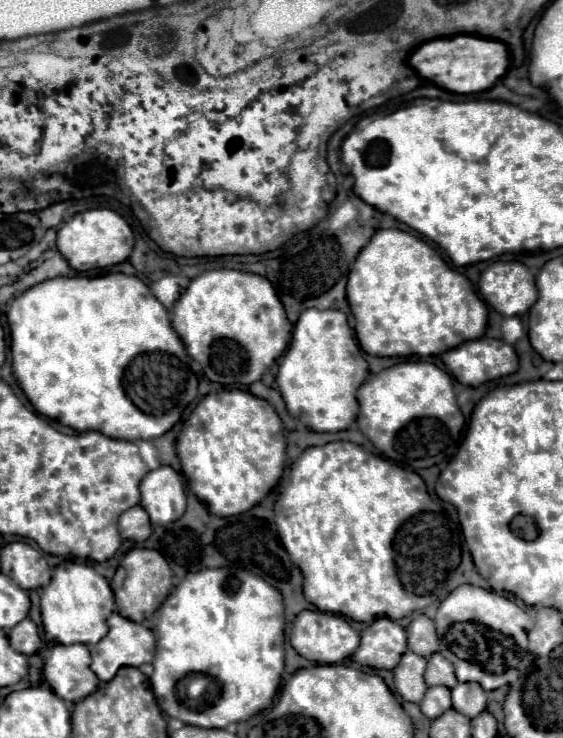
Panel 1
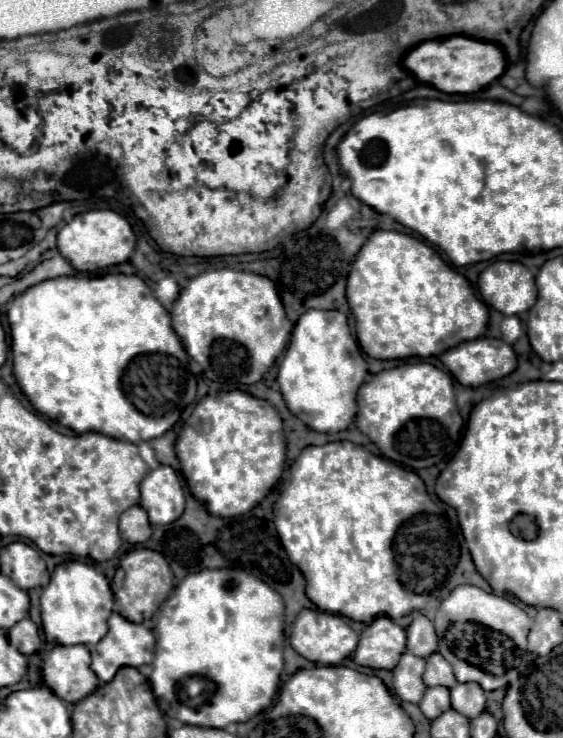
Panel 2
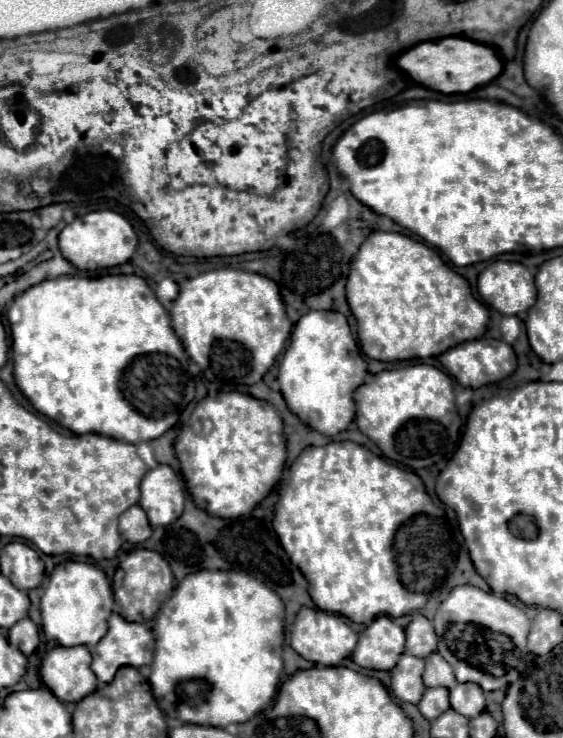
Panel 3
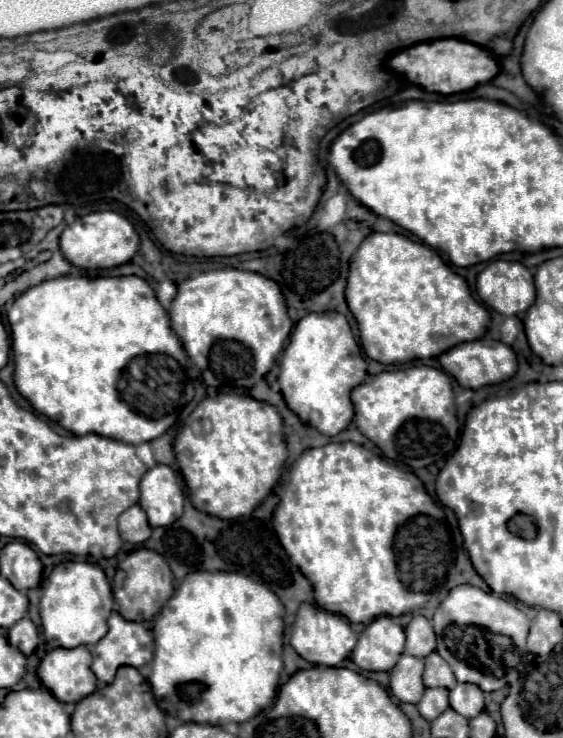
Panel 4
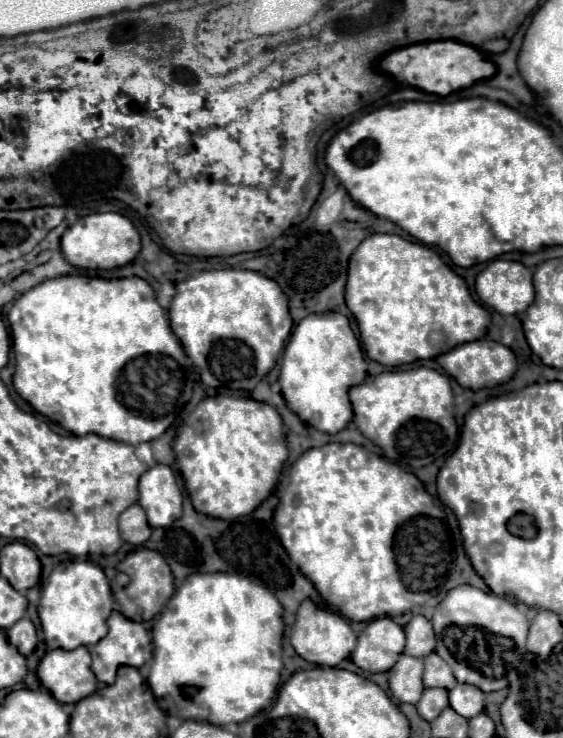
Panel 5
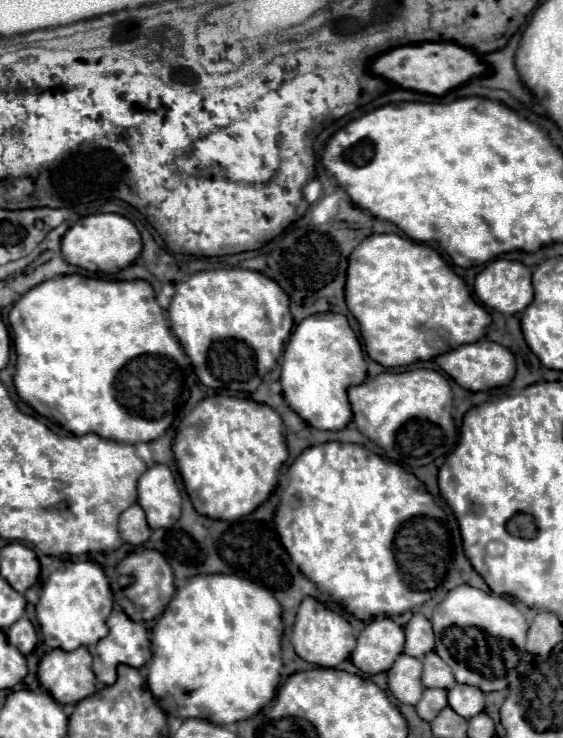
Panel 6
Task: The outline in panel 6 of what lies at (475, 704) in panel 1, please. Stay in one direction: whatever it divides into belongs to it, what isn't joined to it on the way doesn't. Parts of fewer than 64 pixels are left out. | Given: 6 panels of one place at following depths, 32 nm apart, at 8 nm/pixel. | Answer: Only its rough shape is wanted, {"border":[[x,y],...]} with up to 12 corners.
{"border":[[458,684],[448,690],[456,714],[472,718],[484,710],[484,692]]}

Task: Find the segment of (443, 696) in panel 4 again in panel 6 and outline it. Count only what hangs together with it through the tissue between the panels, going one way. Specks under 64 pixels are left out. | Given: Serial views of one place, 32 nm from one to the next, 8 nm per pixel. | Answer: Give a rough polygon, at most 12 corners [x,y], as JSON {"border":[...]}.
{"border":[[426,688],[416,712],[422,720],[434,720],[448,706],[446,690]]}

